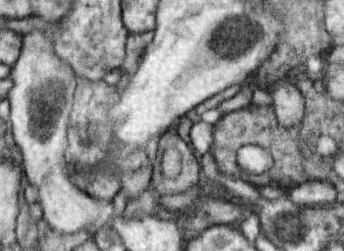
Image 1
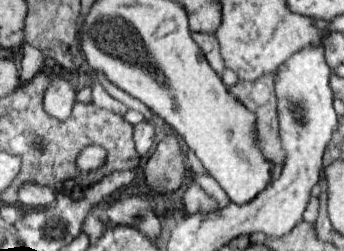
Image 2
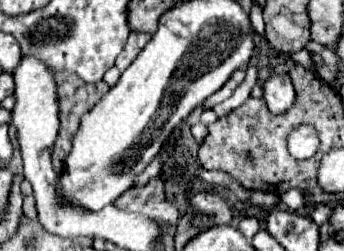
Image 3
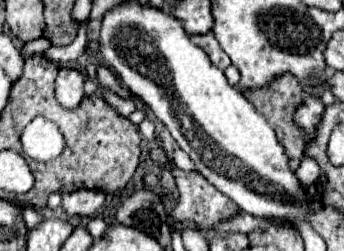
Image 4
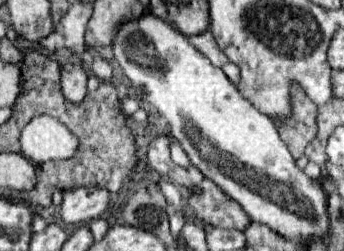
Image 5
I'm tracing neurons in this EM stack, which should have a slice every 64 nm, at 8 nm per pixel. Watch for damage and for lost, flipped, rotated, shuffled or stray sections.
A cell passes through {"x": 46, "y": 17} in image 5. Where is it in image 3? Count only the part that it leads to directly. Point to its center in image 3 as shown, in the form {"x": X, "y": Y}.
{"x": 325, "y": 8}

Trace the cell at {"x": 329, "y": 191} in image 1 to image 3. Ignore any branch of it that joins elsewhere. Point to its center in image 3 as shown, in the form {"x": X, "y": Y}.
{"x": 292, "y": 198}

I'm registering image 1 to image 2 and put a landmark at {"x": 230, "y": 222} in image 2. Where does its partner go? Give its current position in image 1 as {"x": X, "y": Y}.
{"x": 113, "y": 222}

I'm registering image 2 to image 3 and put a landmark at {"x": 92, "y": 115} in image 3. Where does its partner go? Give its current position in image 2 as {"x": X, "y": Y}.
{"x": 251, "y": 115}

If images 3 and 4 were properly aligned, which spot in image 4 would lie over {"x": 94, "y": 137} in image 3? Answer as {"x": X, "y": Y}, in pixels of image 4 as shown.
{"x": 249, "y": 137}

